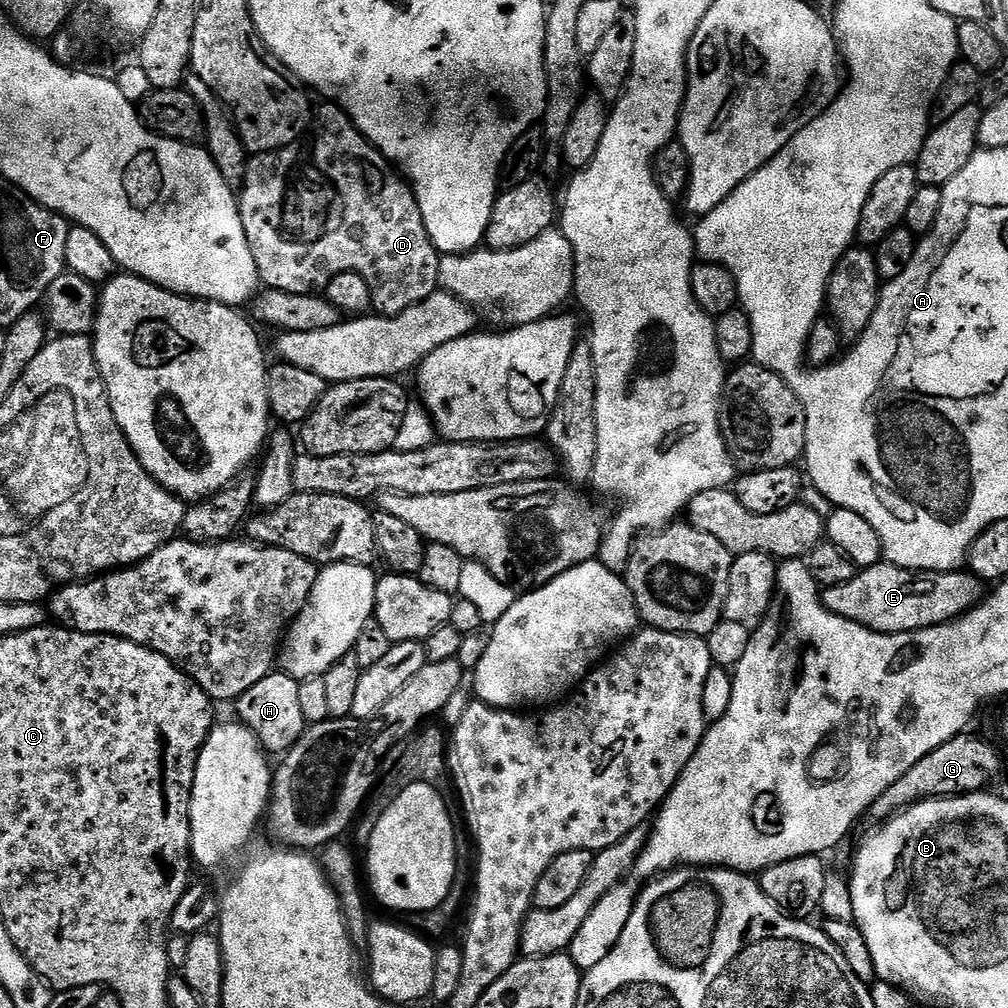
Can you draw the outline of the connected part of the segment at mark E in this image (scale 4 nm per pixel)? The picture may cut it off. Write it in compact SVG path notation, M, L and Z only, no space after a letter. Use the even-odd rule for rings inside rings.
M881 562L857 571L850 582L842 582L842 586L830 586L823 589L824 605L834 614L847 620L853 620L868 628L872 632L898 634L899 632L913 632L930 626L945 624L957 620L964 612L976 607L985 595L985 585L967 570L953 570L950 572L912 572L908 568L899 568L897 564Z

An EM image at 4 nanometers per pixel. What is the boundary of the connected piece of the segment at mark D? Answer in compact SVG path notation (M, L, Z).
M324 103L328 104L322 105L317 112L315 109L314 123L311 125L310 131L303 139L293 144L289 152L281 150L253 155L248 161L247 168L244 169L244 183L238 192L238 203L242 218L242 230L246 230L246 242L250 246L250 254L253 255L256 269L260 275L260 283L264 288L311 296L323 293L324 287L338 274L356 272L362 278L366 278L366 286L370 286L372 308L381 316L397 316L402 314L402 310L410 310L410 306L430 298L430 294L434 294L438 290L440 283L438 266L441 253L436 251L436 247L433 246L426 234L426 226L422 222L420 207L407 179L357 130L352 119L347 116L339 104Z

